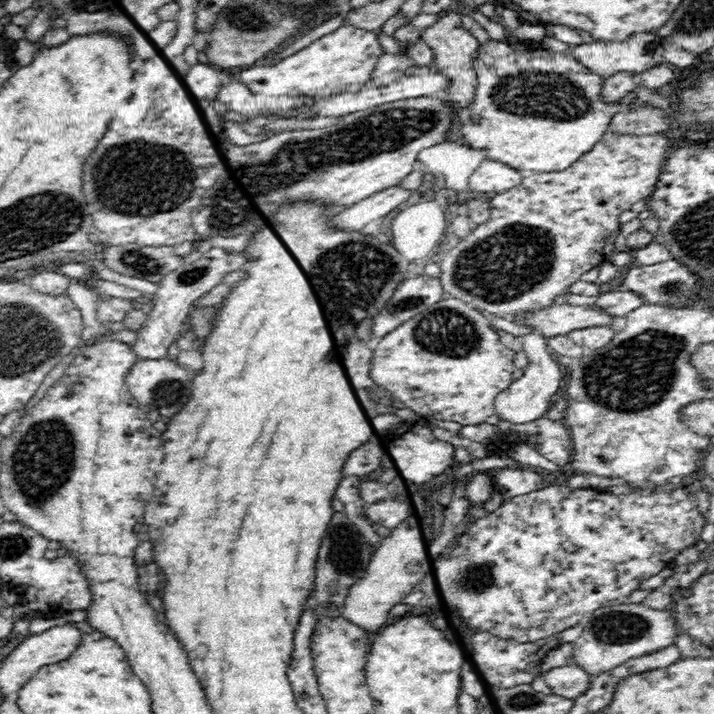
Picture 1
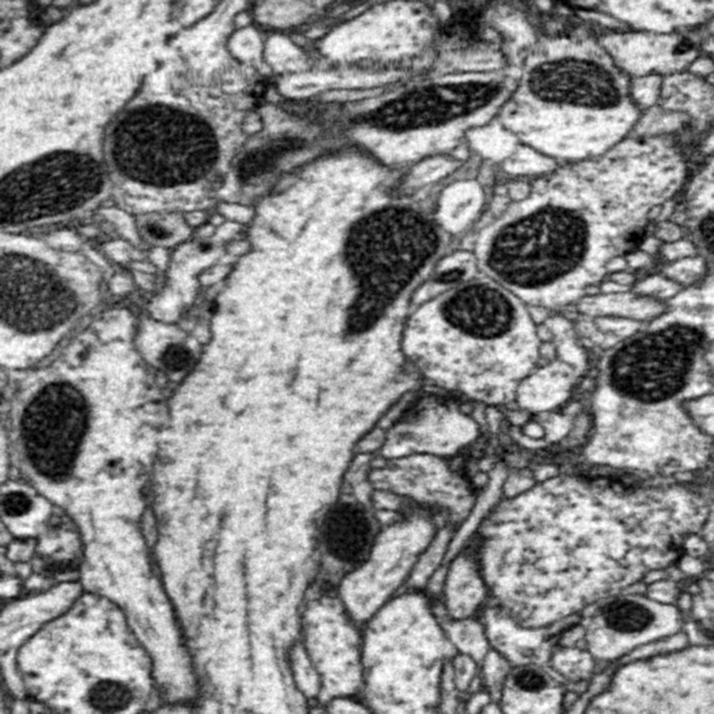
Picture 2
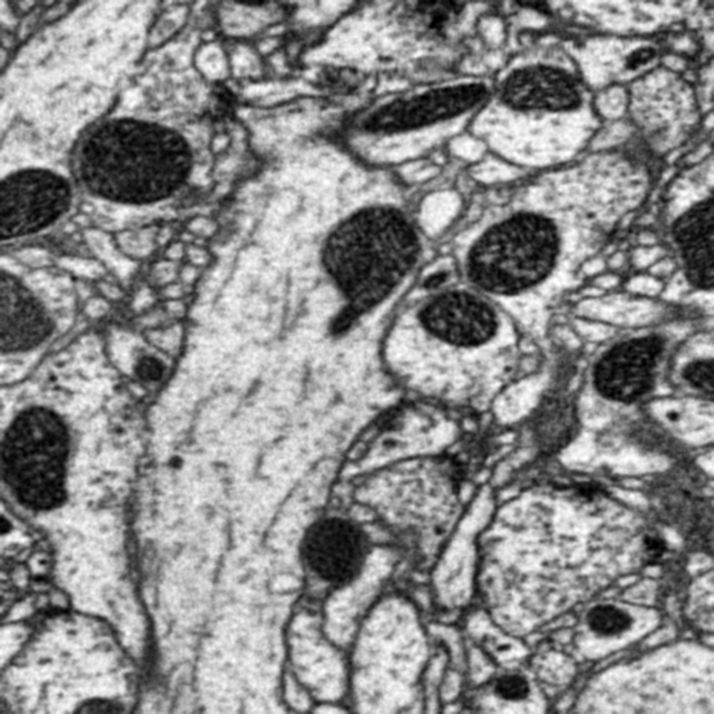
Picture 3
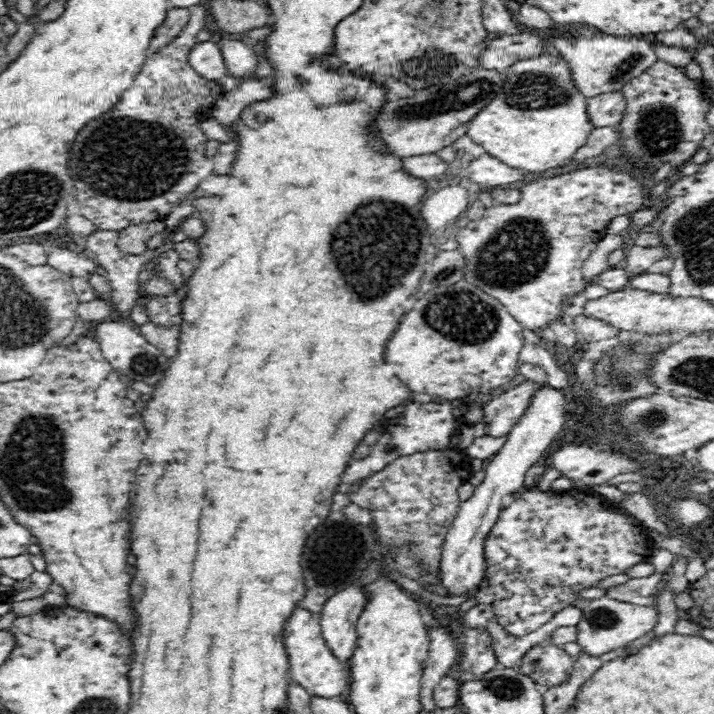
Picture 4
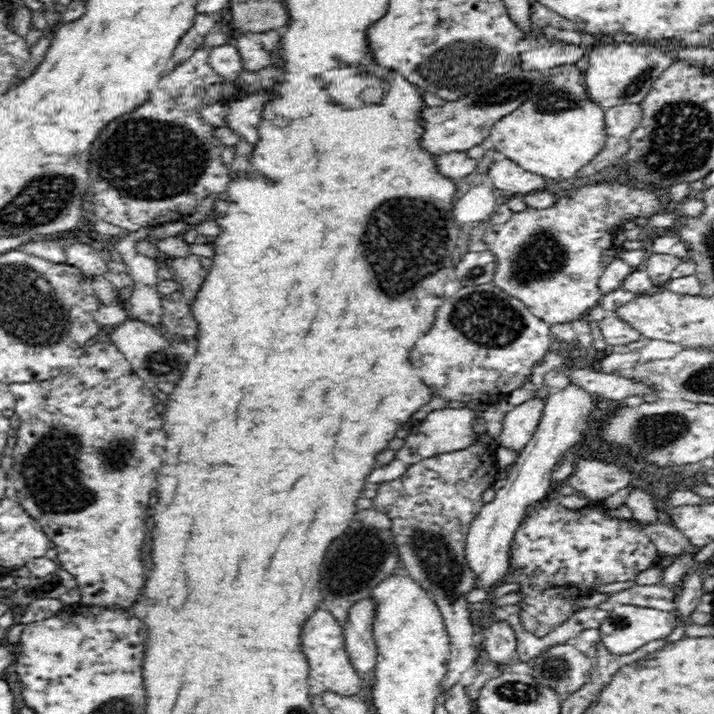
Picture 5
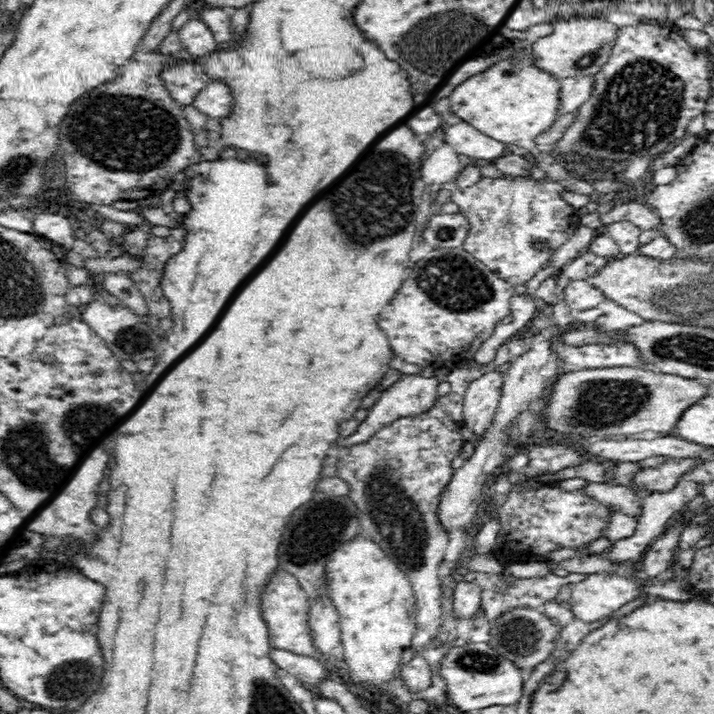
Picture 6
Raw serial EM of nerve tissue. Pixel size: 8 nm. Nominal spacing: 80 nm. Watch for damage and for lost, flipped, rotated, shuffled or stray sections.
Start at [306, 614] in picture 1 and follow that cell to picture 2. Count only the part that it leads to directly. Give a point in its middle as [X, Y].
[307, 680]

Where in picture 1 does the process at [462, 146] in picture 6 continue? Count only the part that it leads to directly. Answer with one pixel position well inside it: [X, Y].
[493, 177]

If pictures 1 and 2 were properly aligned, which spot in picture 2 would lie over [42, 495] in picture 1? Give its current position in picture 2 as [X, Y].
[52, 454]

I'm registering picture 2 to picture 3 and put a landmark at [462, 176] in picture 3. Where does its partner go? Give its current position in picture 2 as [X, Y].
[489, 168]

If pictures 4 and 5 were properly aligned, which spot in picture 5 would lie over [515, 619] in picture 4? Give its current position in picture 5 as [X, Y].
[535, 624]

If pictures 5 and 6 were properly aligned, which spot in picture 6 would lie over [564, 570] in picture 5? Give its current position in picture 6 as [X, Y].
[529, 538]

